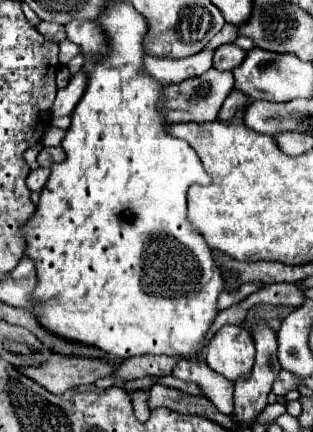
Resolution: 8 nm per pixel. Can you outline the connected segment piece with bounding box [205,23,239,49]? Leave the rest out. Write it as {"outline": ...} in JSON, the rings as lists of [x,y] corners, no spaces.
{"outline":[[[225,23],[223,29],[213,37],[205,48],[216,49],[219,45],[223,45],[223,43],[233,43],[237,37],[239,37],[239,27]]]}

